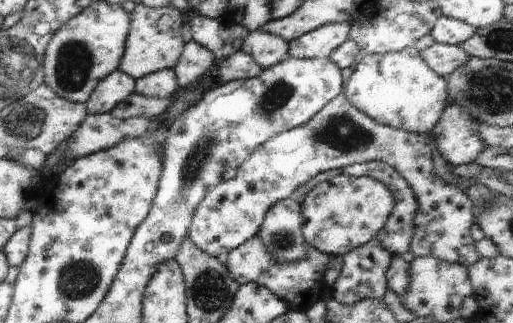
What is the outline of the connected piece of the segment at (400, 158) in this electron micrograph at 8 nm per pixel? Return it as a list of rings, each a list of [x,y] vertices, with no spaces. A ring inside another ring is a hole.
[[[344,93],[337,94],[329,100],[313,117],[300,126],[273,135],[267,141],[259,144],[246,156],[239,167],[235,168],[235,176],[221,180],[211,186],[201,201],[195,206],[188,238],[203,253],[223,261],[232,249],[256,235],[264,218],[264,213],[275,203],[289,198],[291,192],[303,185],[310,177],[327,169],[341,169],[351,164],[360,164],[371,160],[382,161],[396,169],[401,177],[409,184],[417,202],[417,211],[413,218],[413,233],[408,251],[415,256],[433,256],[440,260],[462,265],[465,269],[472,265],[478,257],[474,241],[471,239],[469,228],[475,223],[473,203],[459,188],[441,179],[432,166],[432,151],[434,138],[432,132],[418,134],[398,130],[373,121],[363,112],[355,109]]]

